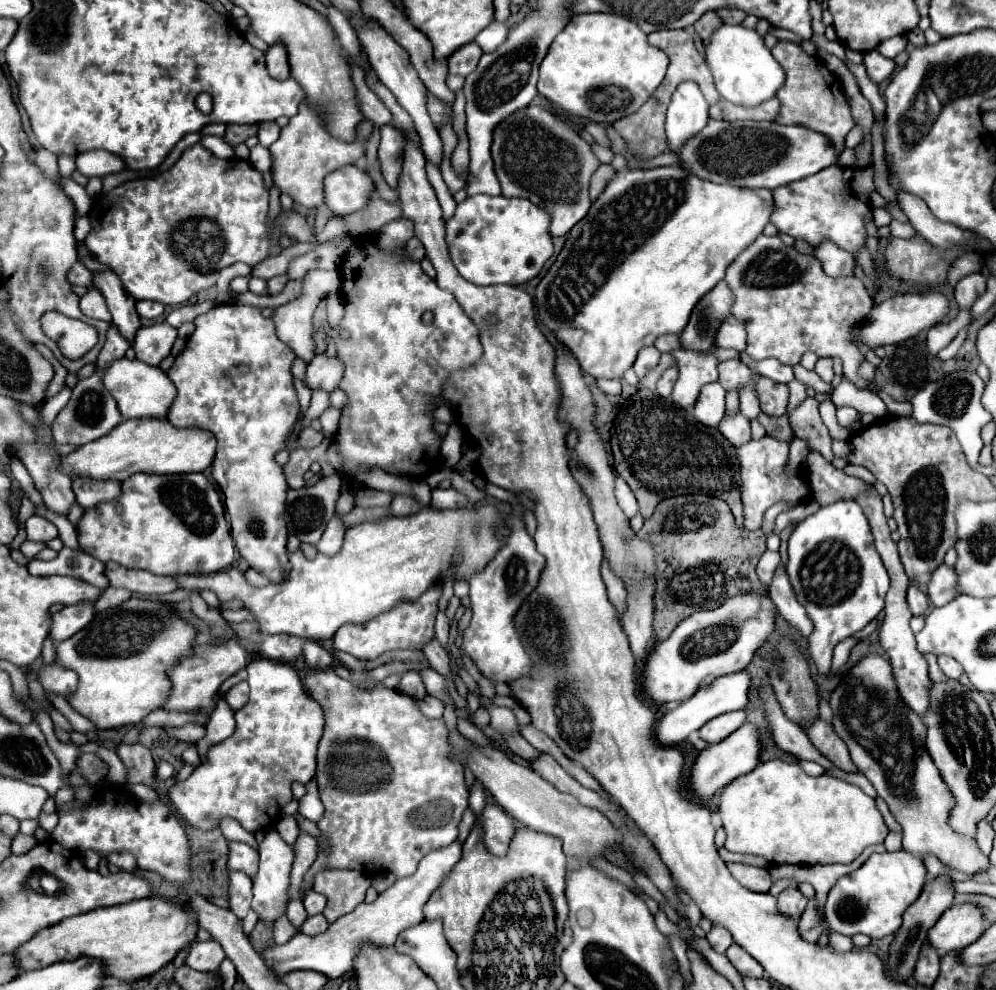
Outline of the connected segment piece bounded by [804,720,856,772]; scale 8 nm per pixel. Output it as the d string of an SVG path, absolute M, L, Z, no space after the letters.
M824 720L814 722L812 726L808 726L808 730L804 730L810 738L810 742L828 758L836 764L836 768L844 770L844 772L856 772L856 766L848 754L848 748L844 744L844 740L838 738L838 734L834 734L832 726L826 724Z

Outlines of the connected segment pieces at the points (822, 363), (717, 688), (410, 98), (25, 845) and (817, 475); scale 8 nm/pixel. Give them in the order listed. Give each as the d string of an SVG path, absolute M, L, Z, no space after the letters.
M820 358L820 360L816 362L814 372L816 372L824 382L832 382L832 378L834 378L834 372L832 372L832 360L830 360L830 358Z
M746 670L734 672L734 674L724 674L720 678L716 678L716 682L702 686L692 698L688 698L686 702L672 706L666 710L666 714L660 718L660 722L656 724L656 736L662 744L674 746L684 742L694 730L700 730L700 726L704 726L708 720L724 714L724 712L734 712L734 710L742 710L748 704L748 692L750 692L750 684L752 684L752 676Z
M356 12L356 14L350 14L348 20L350 20L352 28L356 30L358 40L360 40L360 44L362 44L362 48L364 48L364 52L366 52L366 56L368 56L368 60L370 60L370 66L374 68L378 80L380 80L382 84L386 84L386 88L396 96L398 104L412 116L414 126L416 126L420 138L422 138L424 156L426 156L432 164L440 166L440 162L442 162L442 140L440 140L440 134L438 134L438 130L434 128L434 124L432 124L432 120L430 120L430 114L428 114L428 110L426 110L426 88L424 88L424 84L420 82L420 78L418 78L414 66L410 64L408 54L392 40L392 36L390 36L384 28L380 28L380 24L378 24L374 18L366 18L362 12Z
M21 833L17 834L11 845L11 853L14 855L22 855L30 851L36 845L33 836L26 836Z
M808 448L808 480L814 492L814 500L820 506L836 500L854 500L866 486L860 478L836 470L828 460L822 458L820 452L812 448Z

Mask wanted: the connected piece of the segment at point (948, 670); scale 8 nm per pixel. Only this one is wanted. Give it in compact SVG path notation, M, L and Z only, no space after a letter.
M938 656L938 664L940 664L940 668L942 668L942 672L948 676L948 678L954 678L954 680L958 680L960 676L962 676L962 666L954 660L954 658L950 658L950 656Z

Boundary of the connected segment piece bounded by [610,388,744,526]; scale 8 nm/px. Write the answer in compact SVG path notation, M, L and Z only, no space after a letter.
M640 388L622 404L612 426L610 444L614 470L632 488L644 518L650 518L656 504L664 498L700 492L722 498L730 506L736 524L742 526L740 462L736 458L736 450L718 430L696 422L690 410L682 410L670 400Z

